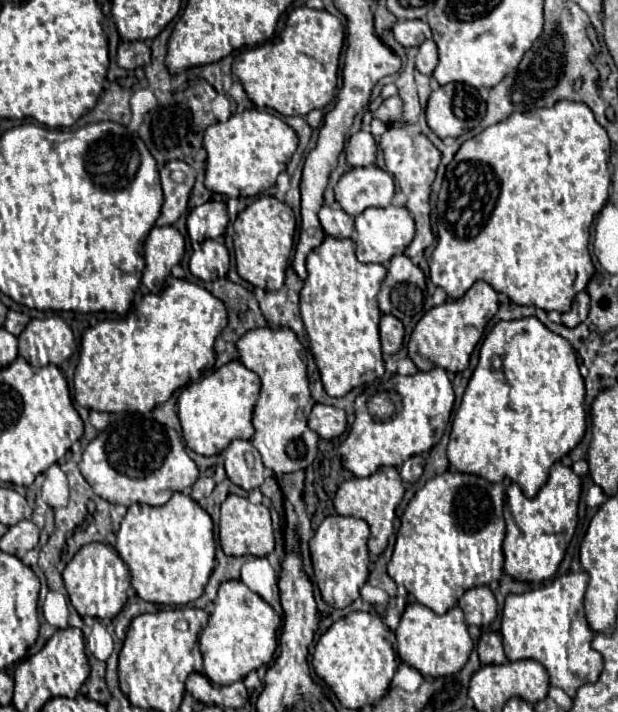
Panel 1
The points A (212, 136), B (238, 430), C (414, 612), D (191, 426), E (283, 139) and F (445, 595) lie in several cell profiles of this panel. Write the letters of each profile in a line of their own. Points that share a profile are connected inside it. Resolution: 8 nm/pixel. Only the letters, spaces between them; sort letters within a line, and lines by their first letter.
A E
B D
C
F

